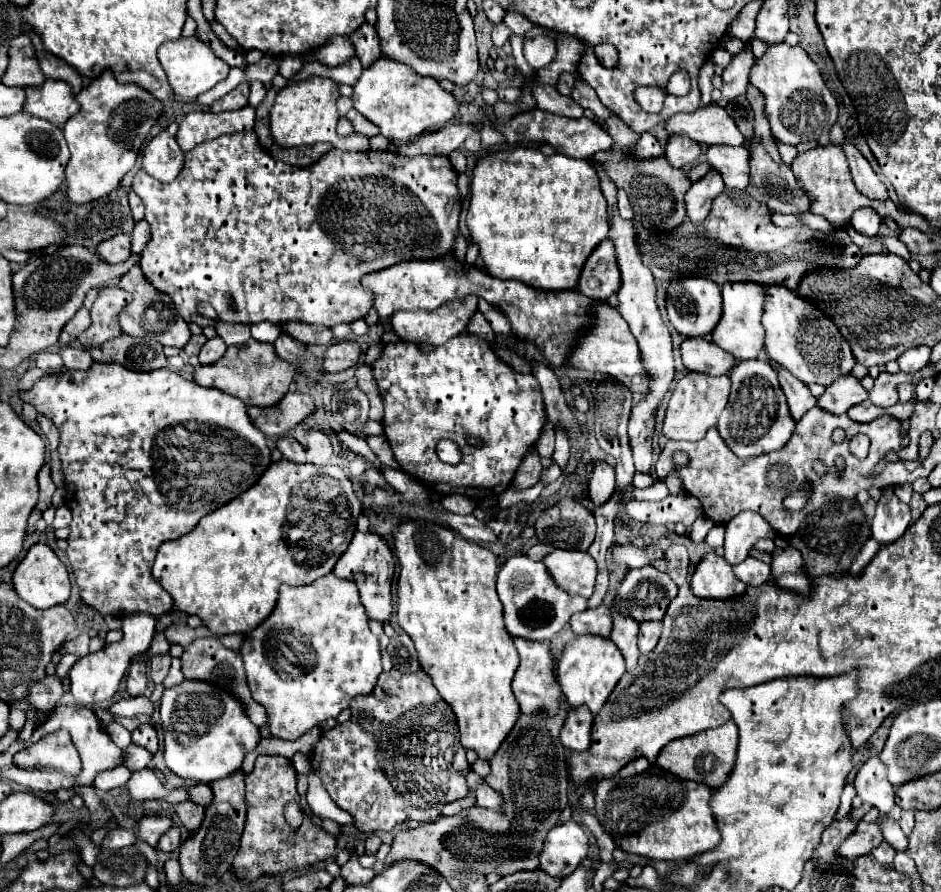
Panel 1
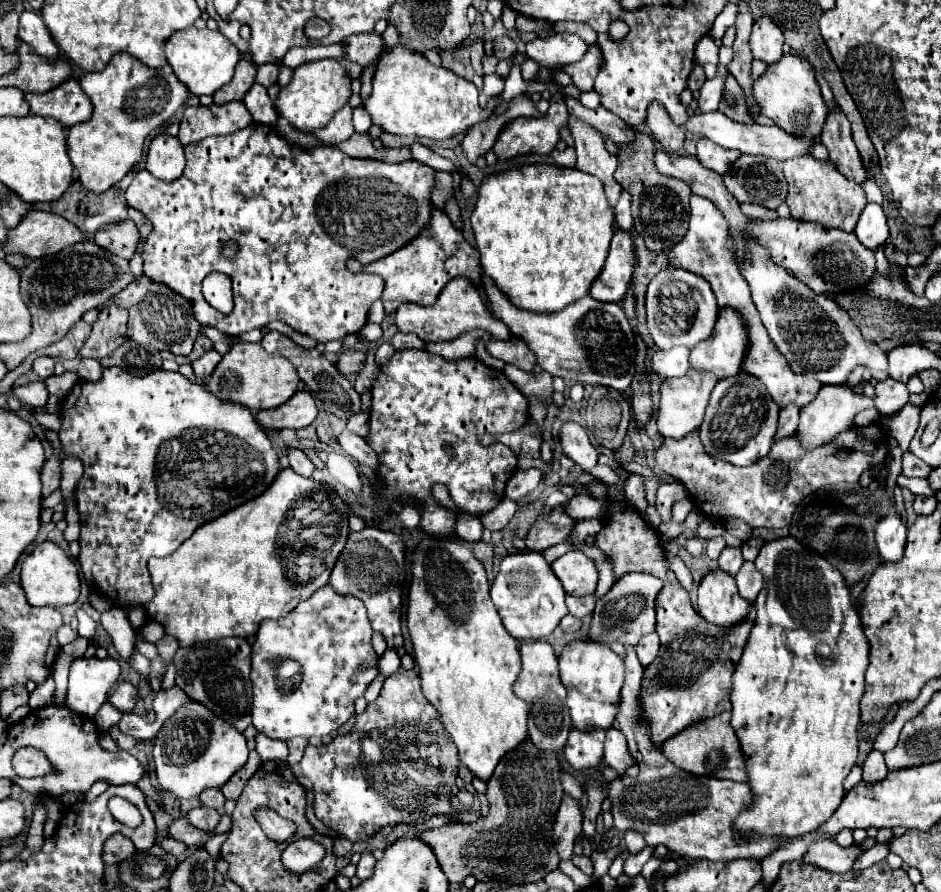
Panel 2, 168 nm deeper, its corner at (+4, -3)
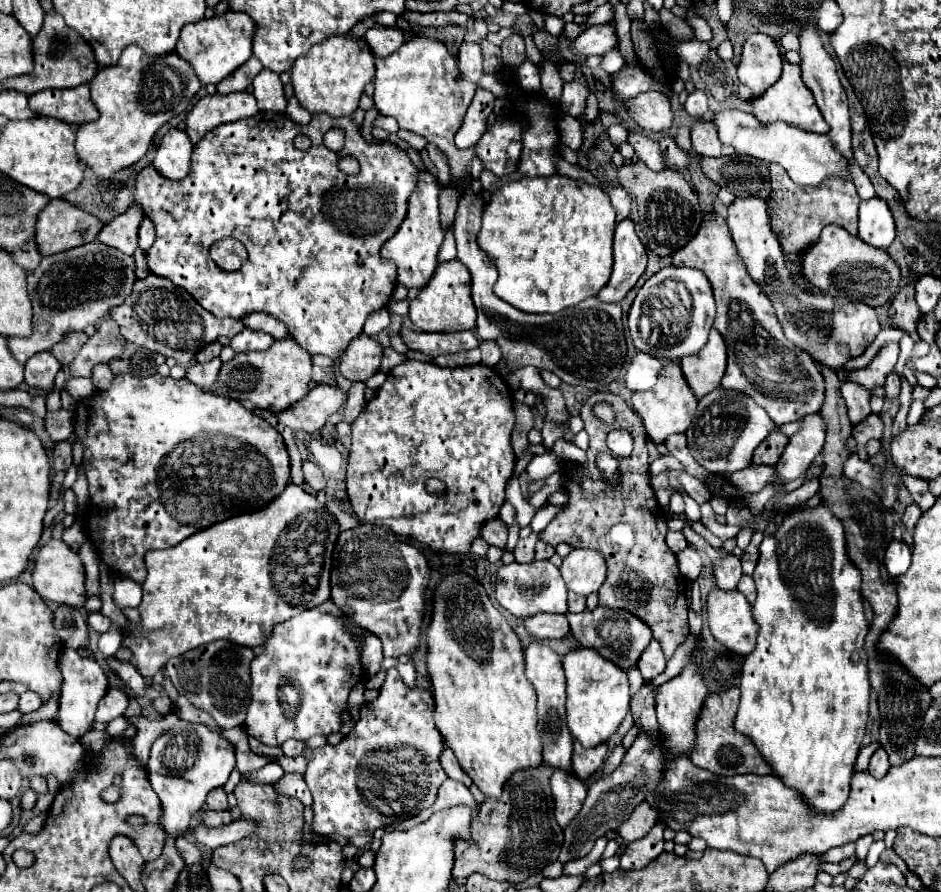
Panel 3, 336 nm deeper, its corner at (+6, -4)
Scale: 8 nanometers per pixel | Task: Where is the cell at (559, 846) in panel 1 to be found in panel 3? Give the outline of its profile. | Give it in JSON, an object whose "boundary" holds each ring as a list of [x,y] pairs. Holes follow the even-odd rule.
{"boundary":[[[553,770],[551,792],[555,798],[557,822],[561,824],[561,828],[565,828],[581,810],[583,800],[587,796],[587,786],[573,772]]]}

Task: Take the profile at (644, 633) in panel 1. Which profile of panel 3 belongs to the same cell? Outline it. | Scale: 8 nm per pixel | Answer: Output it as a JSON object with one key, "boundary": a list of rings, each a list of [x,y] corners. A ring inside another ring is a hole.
{"boundary":[[[651,640],[651,644],[641,654],[637,666],[639,666],[643,678],[647,678],[647,680],[659,676],[665,670],[665,656],[663,656],[663,650],[657,640]]]}

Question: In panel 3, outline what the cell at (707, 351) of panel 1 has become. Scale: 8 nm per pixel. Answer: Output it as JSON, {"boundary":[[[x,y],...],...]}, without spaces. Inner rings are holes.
{"boundary":[[[637,352],[627,368],[627,374],[625,374],[625,386],[631,390],[631,392],[637,392],[637,390],[649,390],[653,388],[653,384],[657,382],[657,372],[661,370],[661,360],[649,356],[649,354],[643,354],[643,352]]]}

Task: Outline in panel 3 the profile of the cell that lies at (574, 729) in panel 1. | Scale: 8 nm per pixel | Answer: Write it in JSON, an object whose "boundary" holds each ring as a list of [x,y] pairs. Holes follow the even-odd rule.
{"boundary":[[[575,742],[575,750],[573,750],[573,772],[575,772],[575,776],[581,780],[589,780],[603,766],[605,758],[607,758],[607,746],[605,744],[601,744],[599,748],[585,750],[581,744]]]}

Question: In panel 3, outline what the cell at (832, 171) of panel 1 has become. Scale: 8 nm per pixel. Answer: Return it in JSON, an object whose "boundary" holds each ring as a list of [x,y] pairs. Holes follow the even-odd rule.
{"boundary":[[[769,164],[769,172],[771,172],[769,174],[771,176],[771,192],[769,192],[767,208],[769,208],[771,228],[773,228],[773,232],[777,232],[777,240],[781,244],[781,248],[785,250],[785,258],[791,262],[789,270],[791,270],[795,284],[805,292],[817,294],[819,290],[815,286],[811,286],[801,276],[803,250],[819,240],[819,234],[827,224],[837,224],[837,226],[845,228],[847,232],[851,232],[853,236],[857,234],[857,208],[859,208],[861,200],[857,196],[855,184],[851,180],[831,178],[831,180],[823,182],[819,188],[801,190],[799,186],[795,186],[791,182],[787,172],[779,164]]]}

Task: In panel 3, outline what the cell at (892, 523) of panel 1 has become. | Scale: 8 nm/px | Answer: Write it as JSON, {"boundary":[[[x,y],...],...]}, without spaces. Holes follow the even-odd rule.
{"boundary":[[[893,540],[889,544],[887,552],[885,552],[885,568],[887,568],[887,572],[893,578],[897,578],[897,576],[907,572],[909,564],[911,564],[911,550],[909,550],[909,546],[905,542]]]}

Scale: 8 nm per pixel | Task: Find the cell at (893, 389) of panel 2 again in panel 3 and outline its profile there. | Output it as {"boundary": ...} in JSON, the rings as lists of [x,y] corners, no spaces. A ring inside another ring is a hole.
{"boundary":[[[891,372],[887,376],[887,382],[885,382],[885,392],[887,392],[887,400],[895,400],[899,398],[899,390],[901,390],[901,378],[897,372]]]}

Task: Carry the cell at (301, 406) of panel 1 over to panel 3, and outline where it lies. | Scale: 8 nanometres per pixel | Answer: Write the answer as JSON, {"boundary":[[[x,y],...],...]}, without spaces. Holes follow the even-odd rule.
{"boundary":[[[319,384],[303,400],[277,414],[279,422],[295,432],[317,432],[329,416],[339,414],[347,402],[347,392],[335,386]]]}

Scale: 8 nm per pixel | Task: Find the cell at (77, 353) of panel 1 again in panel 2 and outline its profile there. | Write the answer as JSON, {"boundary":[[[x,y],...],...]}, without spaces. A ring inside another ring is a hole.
{"boundary":[[[81,359],[79,365],[77,365],[77,375],[85,381],[95,381],[101,377],[101,371],[103,367],[99,365],[97,359]]]}

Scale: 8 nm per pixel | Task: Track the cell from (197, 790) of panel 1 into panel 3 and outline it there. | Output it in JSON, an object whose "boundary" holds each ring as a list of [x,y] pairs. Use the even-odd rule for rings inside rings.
{"boundary":[[[215,788],[213,792],[209,792],[209,796],[207,796],[207,808],[209,810],[229,810],[227,794],[225,794],[223,788]]]}

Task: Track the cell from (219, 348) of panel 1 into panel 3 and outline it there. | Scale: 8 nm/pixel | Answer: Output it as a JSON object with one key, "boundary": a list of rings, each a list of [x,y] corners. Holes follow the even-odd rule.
{"boundary":[[[213,358],[211,362],[189,366],[185,378],[187,378],[189,382],[193,382],[195,386],[199,386],[201,390],[211,390],[213,382],[217,380],[219,368],[221,368],[221,360],[219,360],[219,358]]]}

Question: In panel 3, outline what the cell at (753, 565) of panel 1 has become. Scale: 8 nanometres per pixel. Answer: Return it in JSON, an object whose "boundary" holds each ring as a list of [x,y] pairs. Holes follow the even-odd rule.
{"boundary":[[[743,576],[741,578],[741,582],[739,582],[739,586],[737,586],[737,590],[749,600],[749,604],[753,604],[755,602],[755,596],[757,596],[757,590],[755,590],[755,582],[753,582],[753,578],[751,576]]]}

